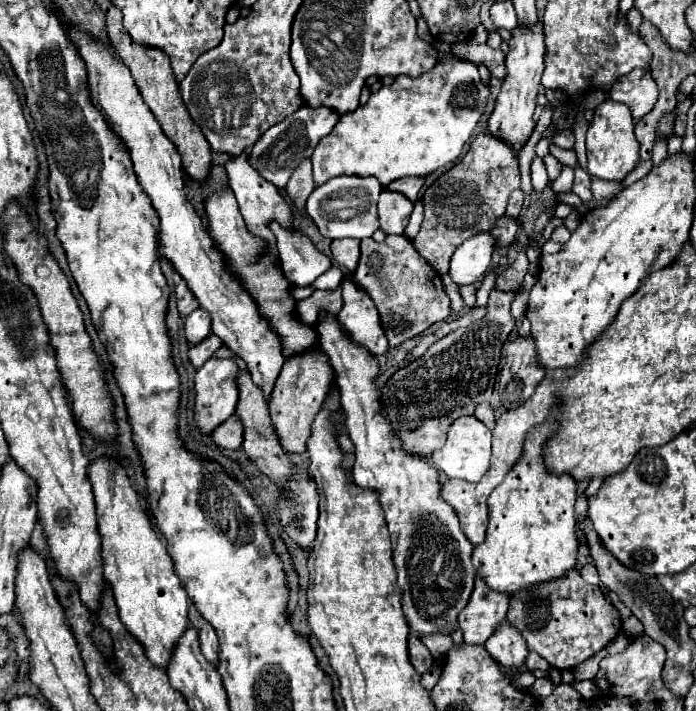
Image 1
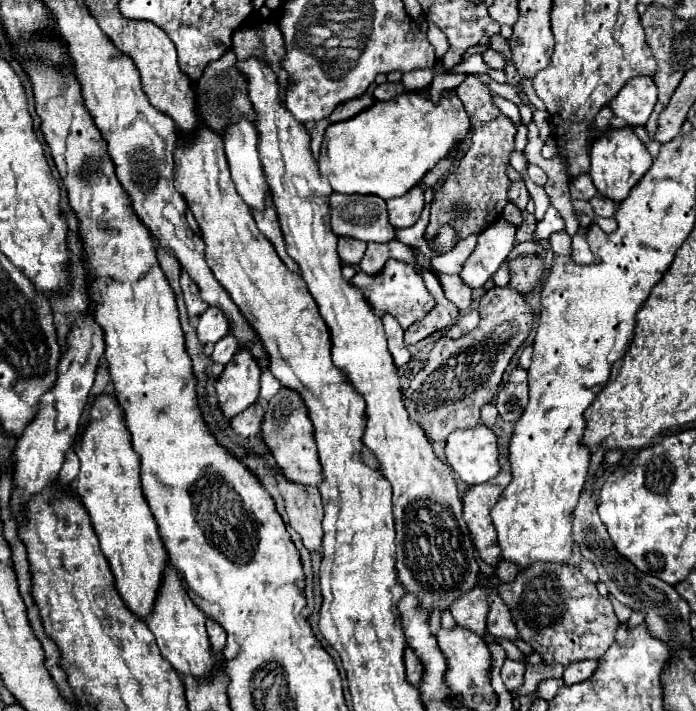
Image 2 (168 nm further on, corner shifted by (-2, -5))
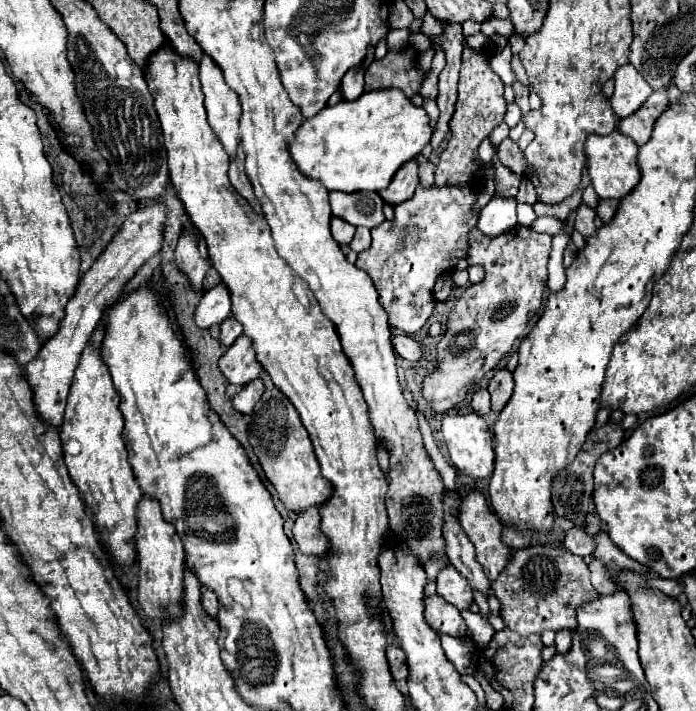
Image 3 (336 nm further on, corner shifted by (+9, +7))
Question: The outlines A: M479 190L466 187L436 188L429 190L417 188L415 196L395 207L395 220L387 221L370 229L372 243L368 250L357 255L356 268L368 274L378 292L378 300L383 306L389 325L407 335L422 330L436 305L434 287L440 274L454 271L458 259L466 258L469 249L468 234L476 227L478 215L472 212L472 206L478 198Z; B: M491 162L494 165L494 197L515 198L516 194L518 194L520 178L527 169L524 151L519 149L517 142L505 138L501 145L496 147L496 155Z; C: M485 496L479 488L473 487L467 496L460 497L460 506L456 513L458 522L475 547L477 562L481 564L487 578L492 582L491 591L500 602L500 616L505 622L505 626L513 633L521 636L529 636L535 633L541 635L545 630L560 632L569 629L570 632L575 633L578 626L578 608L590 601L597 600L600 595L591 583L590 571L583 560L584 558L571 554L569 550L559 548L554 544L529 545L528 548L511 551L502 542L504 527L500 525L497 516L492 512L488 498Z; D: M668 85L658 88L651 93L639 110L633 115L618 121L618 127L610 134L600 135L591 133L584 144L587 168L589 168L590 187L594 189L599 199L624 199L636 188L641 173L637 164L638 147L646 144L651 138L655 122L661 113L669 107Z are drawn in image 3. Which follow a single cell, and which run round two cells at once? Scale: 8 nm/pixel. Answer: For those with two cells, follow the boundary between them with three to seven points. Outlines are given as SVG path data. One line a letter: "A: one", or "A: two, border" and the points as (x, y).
A: one
B: two, border (496, 154), (497, 158), (507, 168), (520, 176)
C: two, border (512, 551), (503, 567), (492, 583)
D: two, border (617, 127), (628, 136), (637, 147)

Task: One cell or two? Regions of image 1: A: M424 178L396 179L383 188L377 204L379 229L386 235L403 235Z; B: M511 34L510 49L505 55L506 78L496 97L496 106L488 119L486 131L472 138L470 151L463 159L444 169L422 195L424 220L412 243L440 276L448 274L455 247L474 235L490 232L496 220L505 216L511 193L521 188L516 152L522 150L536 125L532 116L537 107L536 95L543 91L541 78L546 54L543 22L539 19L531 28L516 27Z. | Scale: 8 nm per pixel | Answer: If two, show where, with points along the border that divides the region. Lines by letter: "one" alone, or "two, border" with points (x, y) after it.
A: two, border (383, 190), (397, 191), (413, 203)
B: two, border (485, 131), (505, 142), (515, 152)

